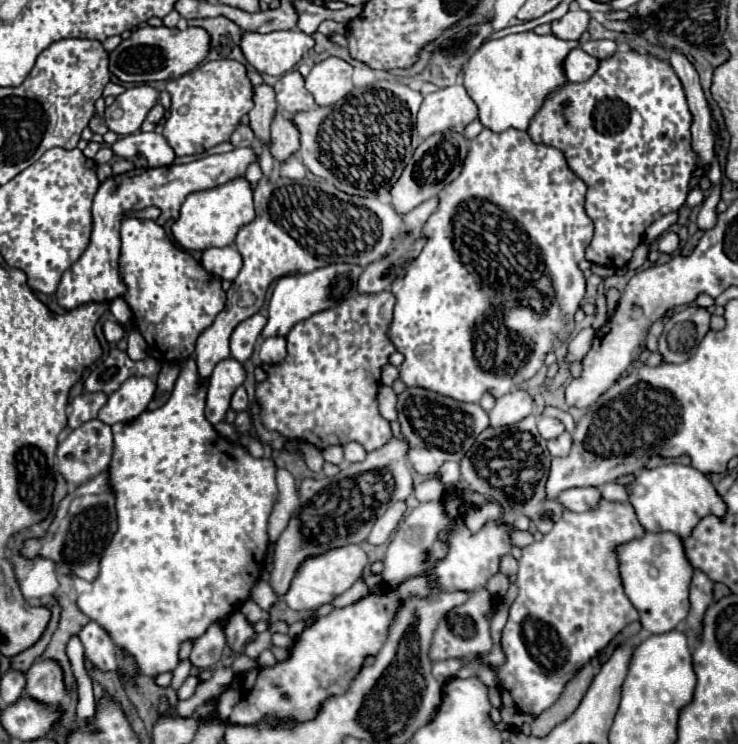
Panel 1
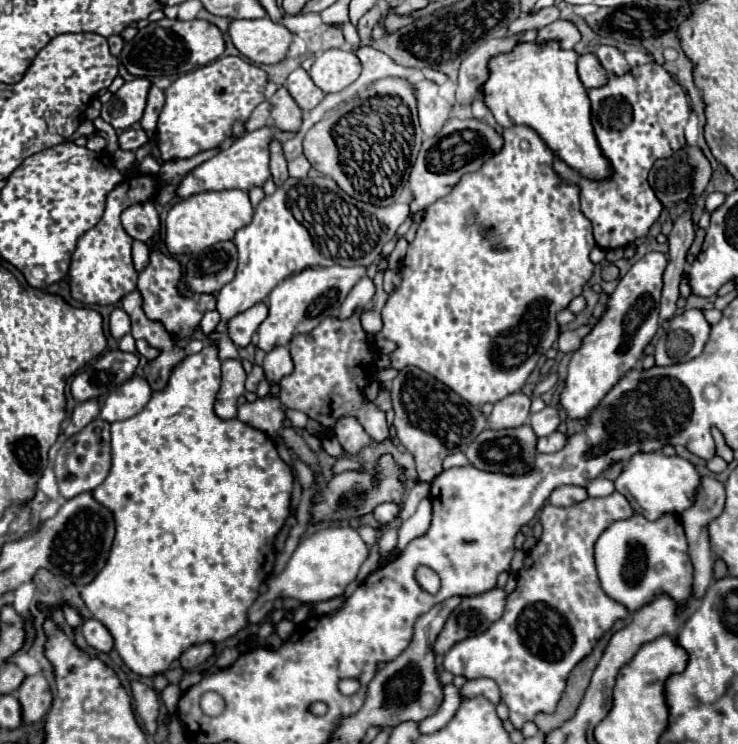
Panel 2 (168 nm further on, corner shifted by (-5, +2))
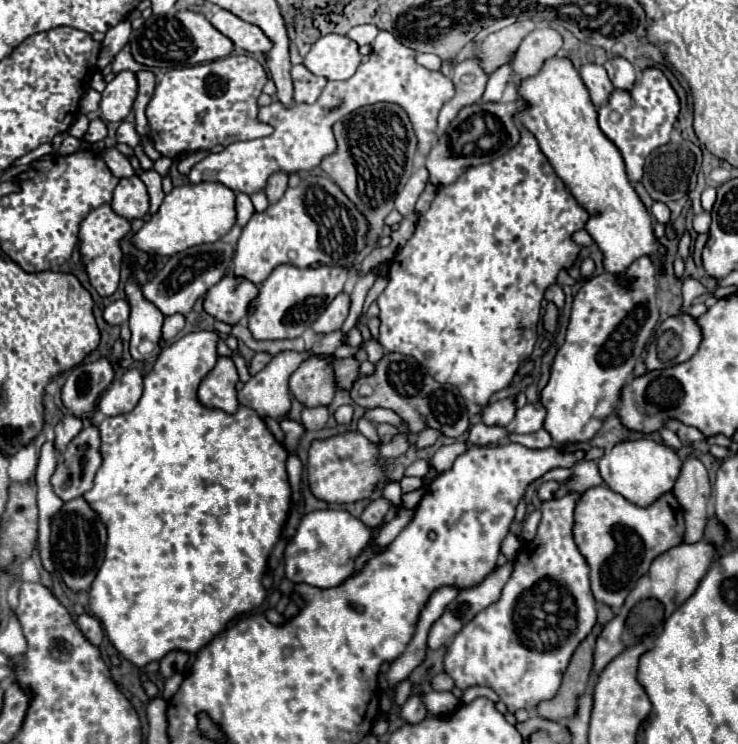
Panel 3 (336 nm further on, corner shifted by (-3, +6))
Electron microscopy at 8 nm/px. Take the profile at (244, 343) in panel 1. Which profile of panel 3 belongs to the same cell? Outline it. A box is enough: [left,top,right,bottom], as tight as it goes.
[204,271,256,325]

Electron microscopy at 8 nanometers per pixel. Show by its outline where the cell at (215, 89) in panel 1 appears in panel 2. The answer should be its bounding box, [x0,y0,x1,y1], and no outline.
[158,57,268,161]

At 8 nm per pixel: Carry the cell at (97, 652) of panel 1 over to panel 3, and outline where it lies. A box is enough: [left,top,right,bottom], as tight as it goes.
[76,613,104,645]

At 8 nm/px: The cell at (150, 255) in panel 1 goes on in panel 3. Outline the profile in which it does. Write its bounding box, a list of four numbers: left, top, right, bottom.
[110,175,148,221]

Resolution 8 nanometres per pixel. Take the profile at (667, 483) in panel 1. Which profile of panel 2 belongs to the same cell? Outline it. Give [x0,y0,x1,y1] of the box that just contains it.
[614,451,700,519]

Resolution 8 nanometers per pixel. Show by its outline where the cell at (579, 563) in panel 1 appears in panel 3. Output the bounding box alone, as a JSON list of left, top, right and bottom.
[444,493,596,713]

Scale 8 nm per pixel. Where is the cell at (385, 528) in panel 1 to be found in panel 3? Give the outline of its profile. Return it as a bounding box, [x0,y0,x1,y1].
[360,499,390,529]

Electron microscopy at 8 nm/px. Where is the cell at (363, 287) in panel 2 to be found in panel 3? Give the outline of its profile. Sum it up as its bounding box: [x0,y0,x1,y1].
[312,295,350,335]

